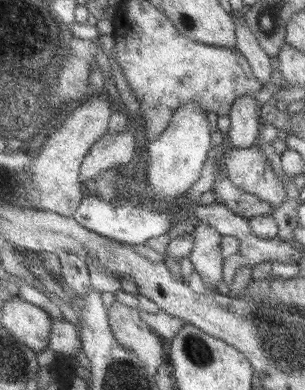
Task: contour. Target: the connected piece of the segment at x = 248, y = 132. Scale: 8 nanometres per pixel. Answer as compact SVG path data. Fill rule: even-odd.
M240 96L228 115L231 120L228 140L230 148L251 148L257 143L260 135L261 108L253 96Z

